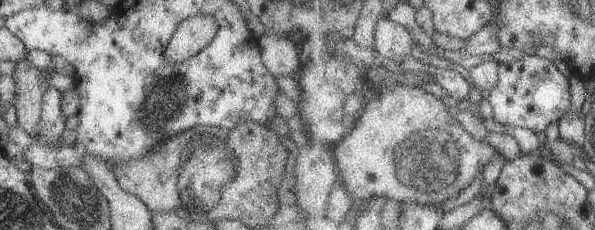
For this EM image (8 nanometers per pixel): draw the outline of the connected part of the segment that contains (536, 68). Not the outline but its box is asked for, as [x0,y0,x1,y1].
[490,54,572,132]

